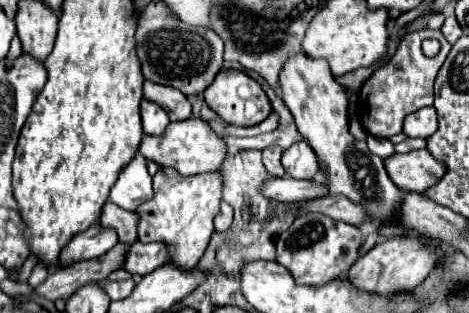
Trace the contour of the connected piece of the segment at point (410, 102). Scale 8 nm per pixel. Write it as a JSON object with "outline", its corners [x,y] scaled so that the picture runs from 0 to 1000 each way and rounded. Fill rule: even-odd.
{"outline":[[[893,93],[885,105],[868,105],[855,125],[838,188],[821,214],[808,214],[768,281],[763,297],[765,374],[770,374],[778,419],[800,438],[829,444],[834,431],[855,425],[864,367],[872,367],[906,335],[923,335],[923,259],[953,182],[957,157],[962,157],[962,144],[940,112],[940,99]],[[902,125],[932,125],[940,137],[940,163],[928,182],[906,182],[898,163]]]}

